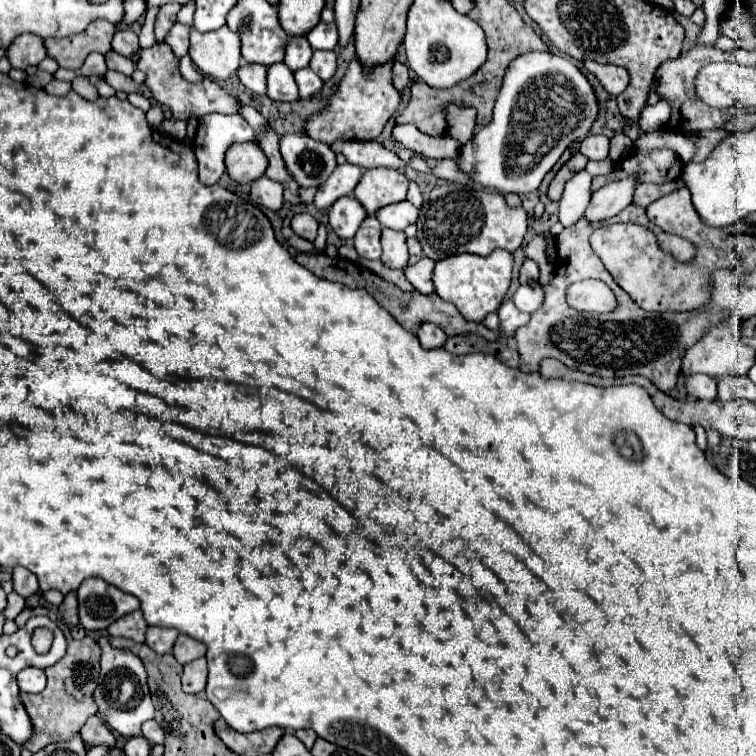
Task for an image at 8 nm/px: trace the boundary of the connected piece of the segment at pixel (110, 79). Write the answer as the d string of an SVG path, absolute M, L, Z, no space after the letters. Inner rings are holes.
M107 71L105 75L107 83L115 89L115 91L125 91L125 93L141 93L143 97L151 99L151 91L147 89L147 85L139 85L135 83L131 77L127 75L121 75L121 73L115 73L115 71Z

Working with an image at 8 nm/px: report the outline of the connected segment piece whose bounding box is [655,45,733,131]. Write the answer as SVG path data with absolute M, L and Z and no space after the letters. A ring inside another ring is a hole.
M695 45L687 55L681 55L673 61L667 61L659 67L659 73L655 75L657 81L659 81L659 95L669 99L673 111L671 111L671 119L667 121L665 129L667 131L699 131L699 129L721 129L731 117L733 117L733 111L727 111L727 109L716 109L709 107L709 105L703 105L703 101L699 101L699 97L695 97L695 89L693 89L693 79L695 79L695 73L711 63L711 61L729 61L731 59L731 53L723 53L723 51L717 51L715 47L699 47Z

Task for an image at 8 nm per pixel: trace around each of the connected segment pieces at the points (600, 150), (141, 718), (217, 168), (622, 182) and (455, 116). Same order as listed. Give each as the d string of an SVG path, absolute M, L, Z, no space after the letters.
M587 135L581 141L581 153L591 161L601 161L609 157L609 139L605 135Z
M103 635L99 639L101 645L101 675L99 675L99 685L95 689L95 703L99 707L99 715L103 721L115 729L123 737L135 737L141 735L141 725L155 715L155 707L149 695L147 687L147 671L143 661L127 651L127 649L111 649L107 637Z
M211 113L199 119L193 139L193 151L199 163L199 181L215 185L225 172L225 151L233 143L253 141L255 131L241 115Z
M629 175L625 179L617 179L617 181L603 185L601 189L597 189L593 193L593 199L587 207L585 217L589 221L611 219L613 215L617 215L621 209L625 209L633 201L633 193L635 193L637 183L639 183L637 177Z
M449 105L445 109L445 117L447 117L447 133L461 141L461 143L467 143L473 133L475 133L475 109L473 107L459 107L459 105Z

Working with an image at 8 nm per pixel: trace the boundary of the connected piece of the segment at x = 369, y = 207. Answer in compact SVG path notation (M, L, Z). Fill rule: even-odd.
M377 167L363 173L359 185L355 187L355 199L365 207L367 215L375 215L381 207L403 201L407 187L409 179L403 173Z

